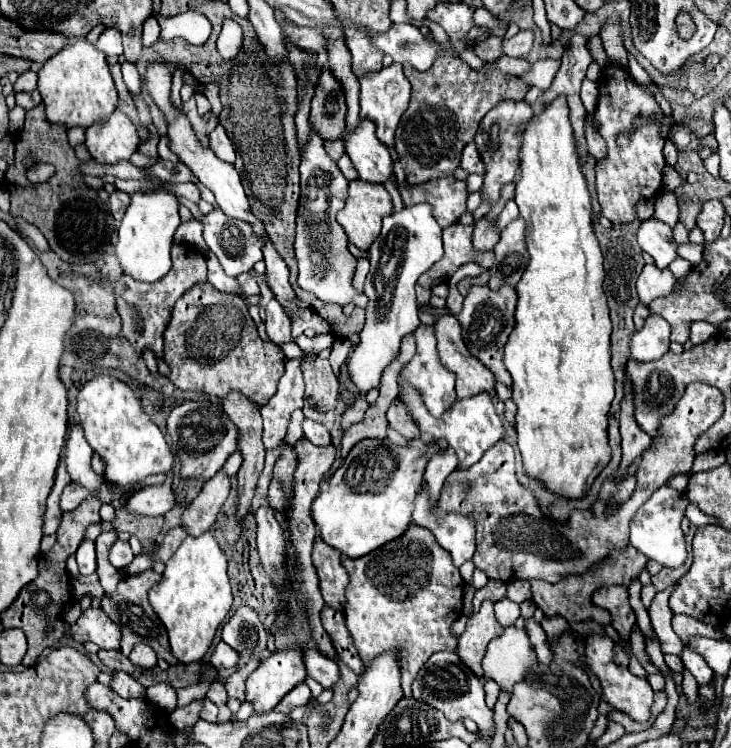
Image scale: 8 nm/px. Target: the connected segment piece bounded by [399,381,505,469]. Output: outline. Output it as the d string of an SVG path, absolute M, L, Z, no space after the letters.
M407 381L399 383L399 401L405 405L405 409L409 411L409 415L413 417L413 421L417 423L421 433L427 433L435 439L443 439L443 441L447 441L449 447L455 449L455 455L459 459L457 469L467 469L467 467L475 465L483 457L483 453L489 447L493 447L495 443L499 443L505 435L505 425L495 411L491 395L487 395L487 393L473 395L471 399L455 399L453 407L449 407L439 419L429 415L427 407L421 401L419 391L415 387L411 387Z

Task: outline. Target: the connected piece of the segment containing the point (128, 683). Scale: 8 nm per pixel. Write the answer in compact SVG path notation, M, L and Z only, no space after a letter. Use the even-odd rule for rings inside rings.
M113 673L111 689L117 691L121 697L137 697L137 699L145 697L145 687L127 673Z

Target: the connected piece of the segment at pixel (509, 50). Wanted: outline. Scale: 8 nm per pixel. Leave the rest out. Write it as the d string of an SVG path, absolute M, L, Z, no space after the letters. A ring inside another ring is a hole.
M519 31L511 39L503 39L503 55L507 57L525 57L531 49L533 33L531 31Z

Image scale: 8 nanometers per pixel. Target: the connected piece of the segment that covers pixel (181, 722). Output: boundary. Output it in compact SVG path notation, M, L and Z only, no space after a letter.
M195 700L189 705L176 708L169 714L170 723L176 729L192 727L200 718L200 711L203 709L203 700Z

